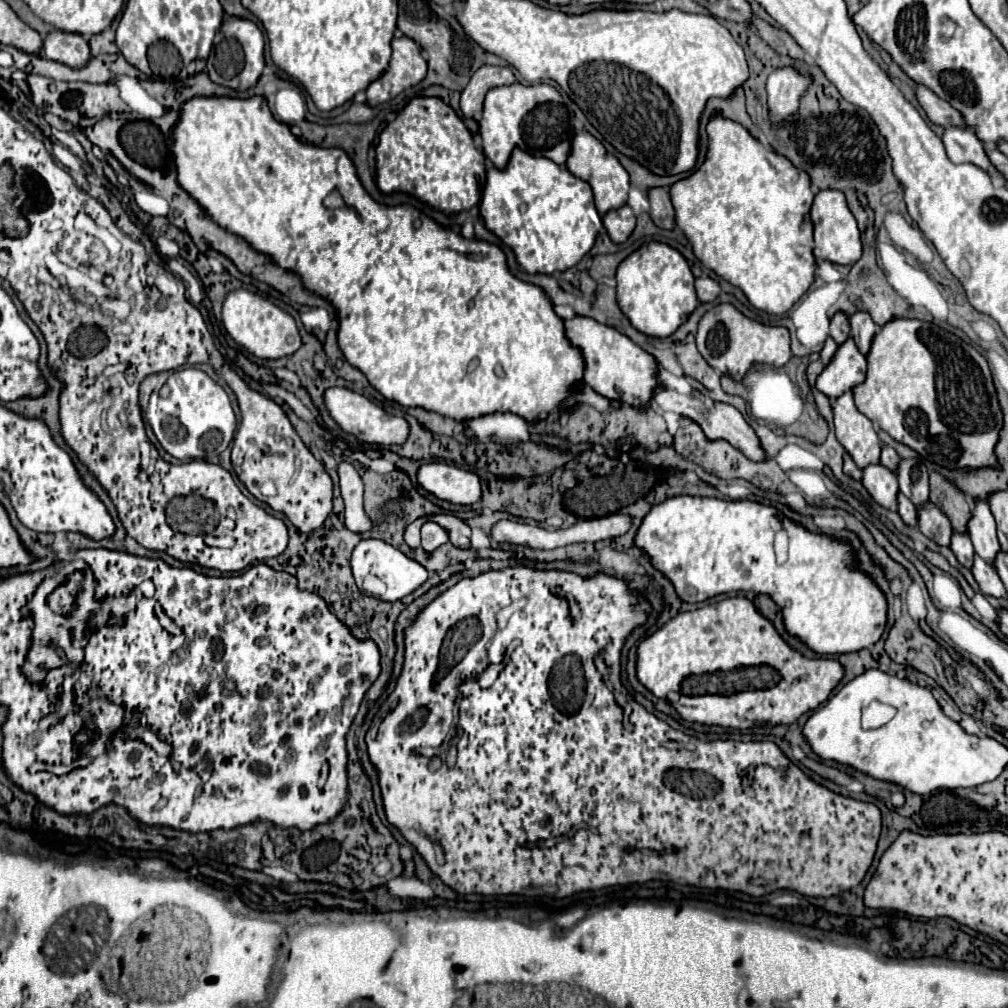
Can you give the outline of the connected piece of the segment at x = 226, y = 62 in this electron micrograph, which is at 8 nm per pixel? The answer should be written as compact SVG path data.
M225 15L219 35L215 35L215 43L213 43L213 51L207 59L207 73L211 77L211 81L225 85L229 89L247 89L253 87L263 71L265 59L263 59L263 33L259 31L259 27L249 21L249 19L233 19L233 15Z

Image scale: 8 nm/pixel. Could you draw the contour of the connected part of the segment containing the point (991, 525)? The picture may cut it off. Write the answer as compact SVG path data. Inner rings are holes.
M975 499L973 515L969 517L969 523L967 523L967 533L973 541L975 553L983 557L987 563L993 563L999 551L999 541L995 535L995 519L985 499Z

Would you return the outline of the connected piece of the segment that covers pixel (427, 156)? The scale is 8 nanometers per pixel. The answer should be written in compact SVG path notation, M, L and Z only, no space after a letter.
M439 97L411 99L381 133L375 147L375 179L383 193L405 191L439 211L467 211L481 199L485 155L473 145L469 129Z

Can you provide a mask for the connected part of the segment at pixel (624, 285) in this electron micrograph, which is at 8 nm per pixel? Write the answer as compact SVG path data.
M651 241L617 267L617 303L637 331L649 337L669 337L697 307L693 281L695 277L677 249Z

